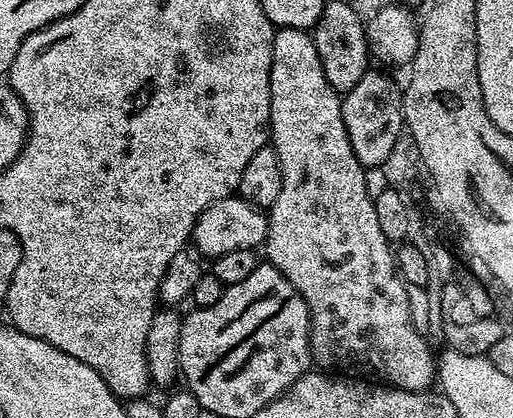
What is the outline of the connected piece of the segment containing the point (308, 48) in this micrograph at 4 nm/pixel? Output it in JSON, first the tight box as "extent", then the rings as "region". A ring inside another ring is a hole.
{"extent":[263,27,436,391],"region":[[[278,27],[273,32],[273,52],[271,53],[271,105],[269,106],[269,134],[271,146],[277,155],[281,166],[281,188],[279,197],[275,197],[273,206],[268,208],[269,228],[267,237],[263,244],[264,258],[287,281],[291,281],[293,288],[303,297],[303,301],[309,310],[309,353],[312,362],[320,370],[344,375],[352,378],[370,379],[384,383],[389,387],[397,387],[402,391],[424,391],[428,390],[436,380],[435,355],[429,349],[430,340],[417,332],[413,324],[413,311],[409,308],[410,288],[401,282],[401,276],[397,273],[395,262],[395,251],[389,240],[383,237],[383,229],[379,229],[379,221],[375,217],[375,205],[373,198],[367,193],[367,181],[365,180],[365,168],[361,166],[355,157],[355,152],[348,141],[347,129],[344,128],[343,113],[341,112],[342,96],[327,81],[323,73],[323,61],[319,61],[319,49],[315,49],[313,36],[309,31],[300,31],[290,27]]]}

